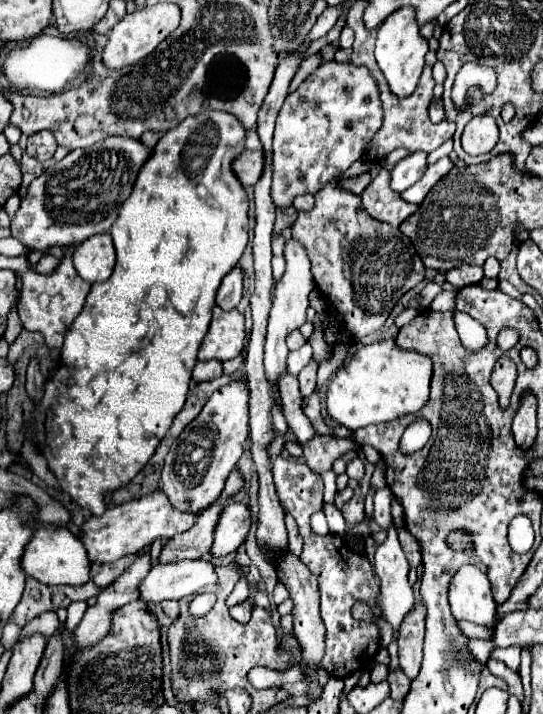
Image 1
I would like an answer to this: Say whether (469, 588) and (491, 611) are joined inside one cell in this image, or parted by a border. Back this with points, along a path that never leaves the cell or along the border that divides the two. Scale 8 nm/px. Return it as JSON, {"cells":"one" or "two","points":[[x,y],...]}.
{"cells":"one","points":[[467,592]]}

